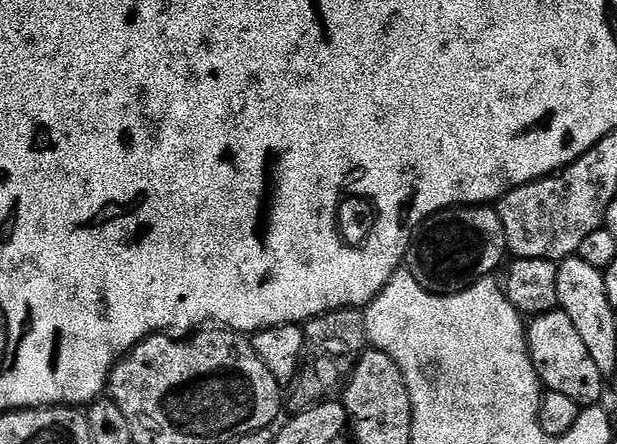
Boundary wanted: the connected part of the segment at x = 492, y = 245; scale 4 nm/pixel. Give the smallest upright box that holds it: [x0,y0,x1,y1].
[404,205,508,294]

